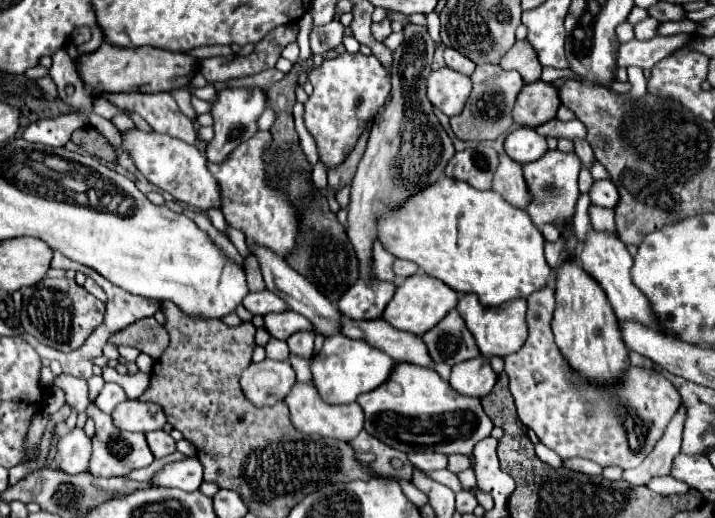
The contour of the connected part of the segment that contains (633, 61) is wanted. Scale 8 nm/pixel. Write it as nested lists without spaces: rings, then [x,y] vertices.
[[[674,35],[674,37],[654,37],[650,41],[628,41],[626,45],[620,45],[618,53],[618,67],[630,67],[636,65],[640,69],[652,69],[658,61],[668,57],[668,53],[674,53],[676,49],[684,47],[688,41],[688,35]]]

